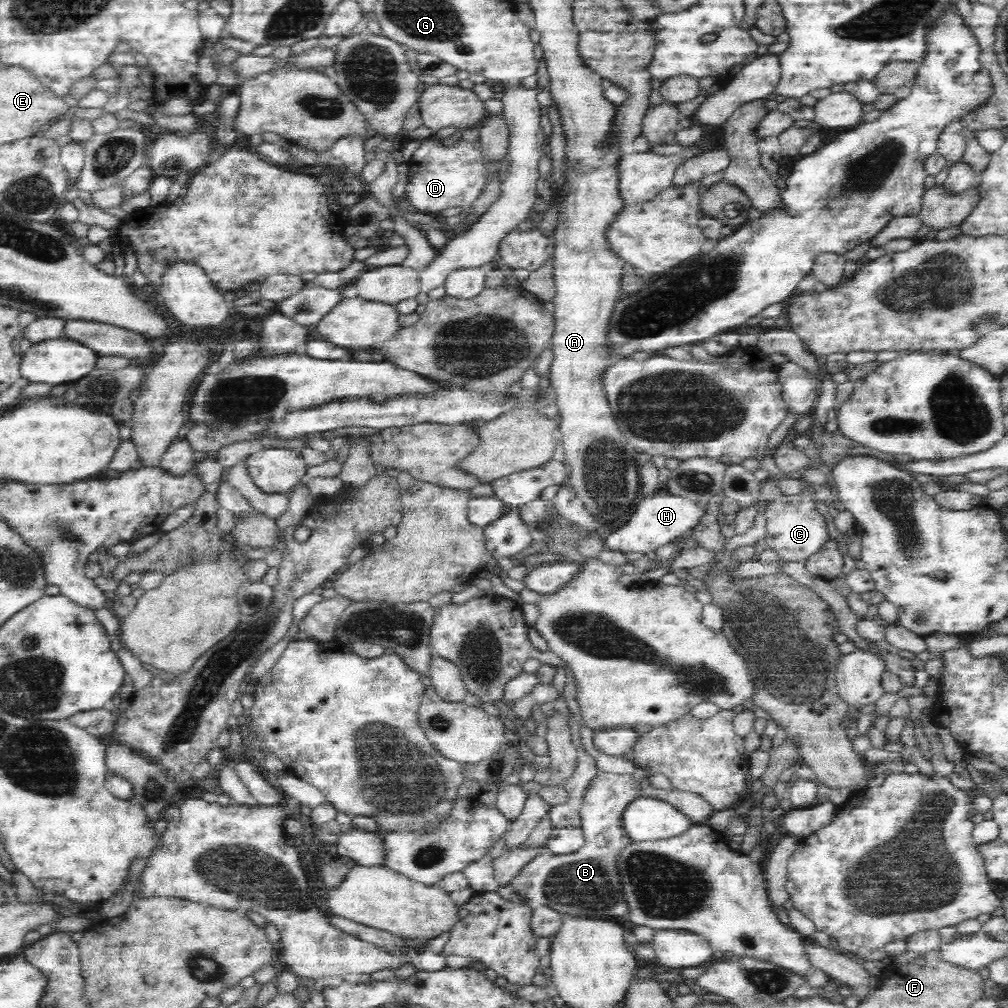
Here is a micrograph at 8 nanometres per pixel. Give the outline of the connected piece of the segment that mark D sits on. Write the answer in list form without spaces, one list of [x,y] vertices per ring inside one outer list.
[[[434,134],[420,139],[420,146],[408,163],[410,171],[407,176],[403,199],[419,213],[442,212],[446,208],[472,207],[480,198],[488,183],[498,181],[502,184],[509,175],[511,158],[509,144],[504,156],[488,158],[480,139],[469,142],[460,139],[446,146],[442,138]]]

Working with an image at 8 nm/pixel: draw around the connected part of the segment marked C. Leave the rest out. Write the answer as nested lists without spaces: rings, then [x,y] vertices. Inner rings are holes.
[[[803,493],[797,496],[783,495],[766,508],[766,541],[779,558],[788,563],[804,563],[828,540],[827,524],[814,507],[814,502]]]

